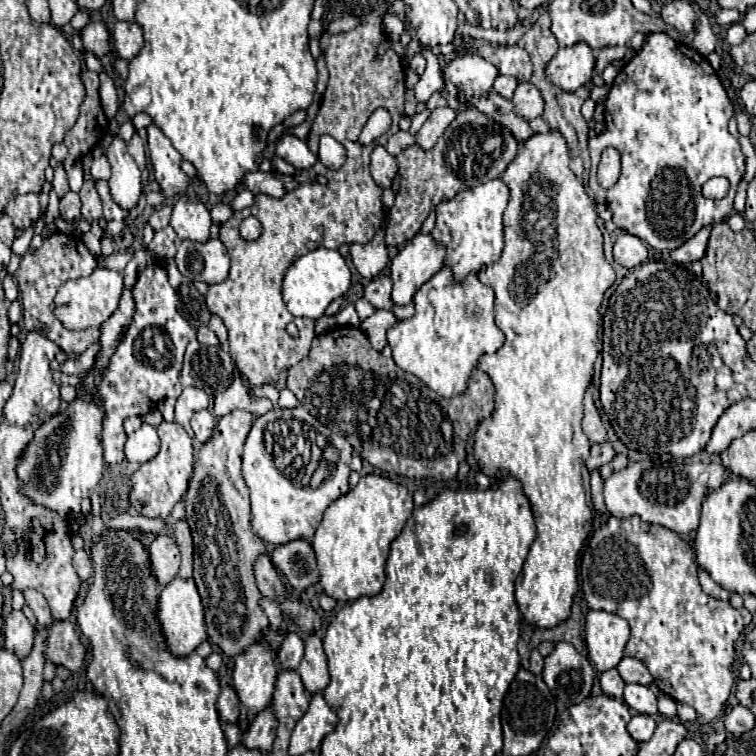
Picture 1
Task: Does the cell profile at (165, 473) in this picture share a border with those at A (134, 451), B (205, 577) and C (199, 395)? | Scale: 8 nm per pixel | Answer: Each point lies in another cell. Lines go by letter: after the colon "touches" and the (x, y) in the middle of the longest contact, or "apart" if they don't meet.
A: touches (157, 452)
B: touches (188, 484)
C: touches (185, 429)

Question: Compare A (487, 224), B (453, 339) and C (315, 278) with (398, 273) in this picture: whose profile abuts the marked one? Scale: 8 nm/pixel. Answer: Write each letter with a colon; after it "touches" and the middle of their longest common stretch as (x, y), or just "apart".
A: touches (441, 245)
B: touches (425, 282)
C: apart

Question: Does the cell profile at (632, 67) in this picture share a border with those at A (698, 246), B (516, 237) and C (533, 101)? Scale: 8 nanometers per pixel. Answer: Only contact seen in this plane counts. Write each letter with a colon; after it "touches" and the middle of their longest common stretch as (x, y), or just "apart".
A: touches (689, 238)
B: touches (591, 196)
C: apart

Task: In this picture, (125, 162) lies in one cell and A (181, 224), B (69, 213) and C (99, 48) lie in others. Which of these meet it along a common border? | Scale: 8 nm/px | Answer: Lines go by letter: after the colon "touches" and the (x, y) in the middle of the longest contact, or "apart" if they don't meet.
A: apart
B: apart
C: apart

